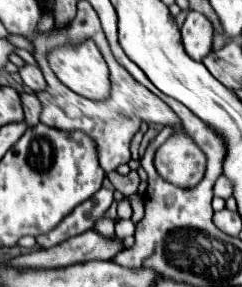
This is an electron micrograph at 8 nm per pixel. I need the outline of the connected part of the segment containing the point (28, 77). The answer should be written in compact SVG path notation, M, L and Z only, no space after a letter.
M25 65L19 69L19 75L23 79L23 83L33 89L35 93L37 91L45 91L45 79L43 79L43 73L35 67L35 65Z

